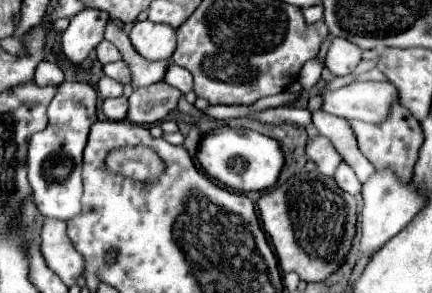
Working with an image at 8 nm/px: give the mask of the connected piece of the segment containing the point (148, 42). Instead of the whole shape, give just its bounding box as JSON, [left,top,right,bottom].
[128,19,176,61]

